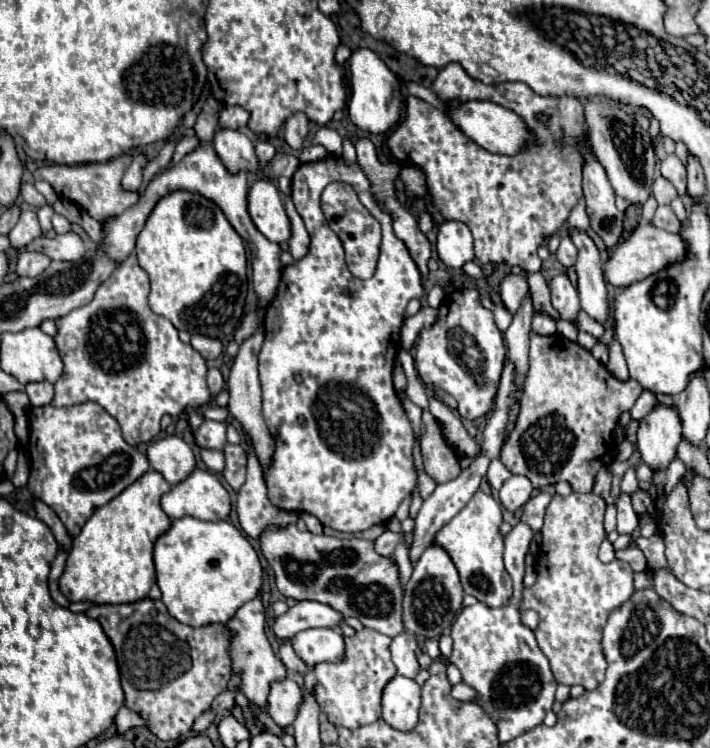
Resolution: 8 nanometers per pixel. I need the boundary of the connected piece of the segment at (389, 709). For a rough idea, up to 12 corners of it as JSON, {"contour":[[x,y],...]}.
{"contour":[[397,674],[387,682],[381,718],[413,730],[421,686]]}

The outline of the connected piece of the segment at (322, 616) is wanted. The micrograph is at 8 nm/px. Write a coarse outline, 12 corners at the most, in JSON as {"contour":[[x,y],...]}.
{"contour":[[303,600],[275,620],[291,640],[301,630],[337,628],[345,618],[321,602]]}

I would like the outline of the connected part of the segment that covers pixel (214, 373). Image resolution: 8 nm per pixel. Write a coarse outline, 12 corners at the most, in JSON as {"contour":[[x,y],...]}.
{"contour":[[209,368],[207,384],[211,394],[223,390],[223,376],[217,368]]}

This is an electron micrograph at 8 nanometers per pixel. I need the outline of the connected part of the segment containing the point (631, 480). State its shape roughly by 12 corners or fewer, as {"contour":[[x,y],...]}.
{"contour":[[630,468],[623,476],[621,493],[631,495],[639,490],[636,471]]}

